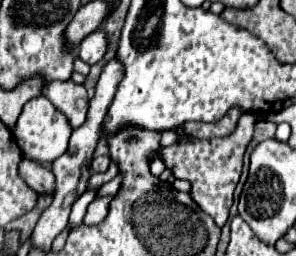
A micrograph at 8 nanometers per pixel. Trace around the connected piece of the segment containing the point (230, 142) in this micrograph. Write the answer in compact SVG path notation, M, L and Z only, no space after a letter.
M242 113L234 133L228 135L228 137L220 137L220 139L186 137L184 129L178 127L176 129L178 143L160 149L160 159L164 161L166 169L170 169L176 179L190 181L192 199L216 221L218 227L222 227L228 219L228 213L230 213L230 207L232 207L232 193L236 189L236 183L240 179L240 171L242 171L242 157L244 157L244 151L246 151L248 143L252 141L256 123L258 123L256 115Z

